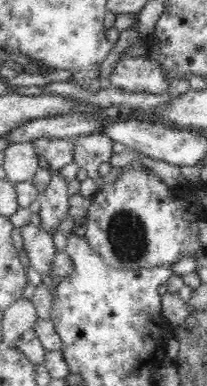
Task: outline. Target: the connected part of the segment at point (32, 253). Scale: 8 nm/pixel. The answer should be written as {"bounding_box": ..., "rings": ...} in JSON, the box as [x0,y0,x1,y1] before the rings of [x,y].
{"bounding_box":[21,223,58,275],"rings":[[[30,223],[21,227],[21,234],[23,252],[29,257],[31,267],[41,275],[50,274],[51,265],[58,253],[52,234]]]}

